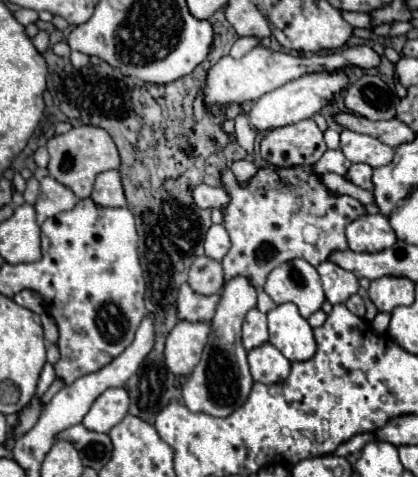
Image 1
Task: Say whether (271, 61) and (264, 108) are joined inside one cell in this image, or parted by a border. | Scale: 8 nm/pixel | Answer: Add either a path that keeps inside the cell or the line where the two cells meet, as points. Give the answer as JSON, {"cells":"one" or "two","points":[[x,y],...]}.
{"cells":"two","points":[[252,104],[264,96],[264,94],[268,94],[268,92],[272,92],[272,90],[280,88],[280,86],[297,78]]}

